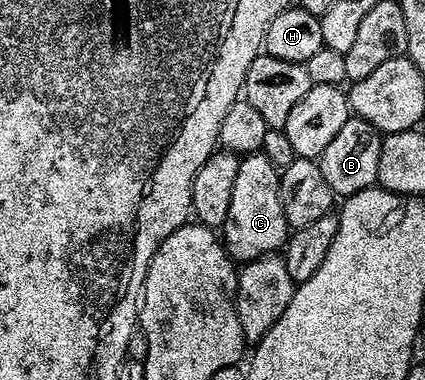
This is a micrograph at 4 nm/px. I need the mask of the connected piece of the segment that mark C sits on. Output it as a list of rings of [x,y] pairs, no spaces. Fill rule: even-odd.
[[[260,151],[245,154],[238,162],[232,203],[228,203],[228,219],[222,224],[220,236],[227,254],[238,263],[277,254],[285,246],[288,226],[282,206],[280,170]]]

